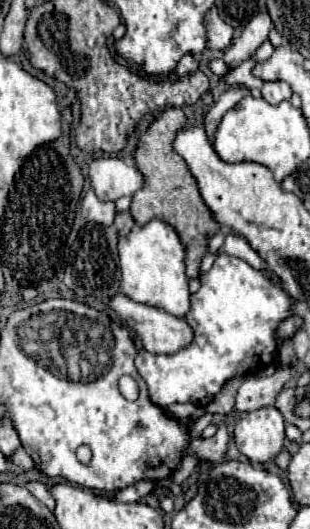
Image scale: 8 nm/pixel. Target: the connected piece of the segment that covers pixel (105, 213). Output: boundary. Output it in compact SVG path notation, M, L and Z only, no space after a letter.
M90 189L84 199L82 199L82 207L80 207L80 213L84 219L88 221L96 221L104 227L112 225L114 223L114 215L116 215L116 207L114 207L114 201L100 201L96 197L96 193Z

